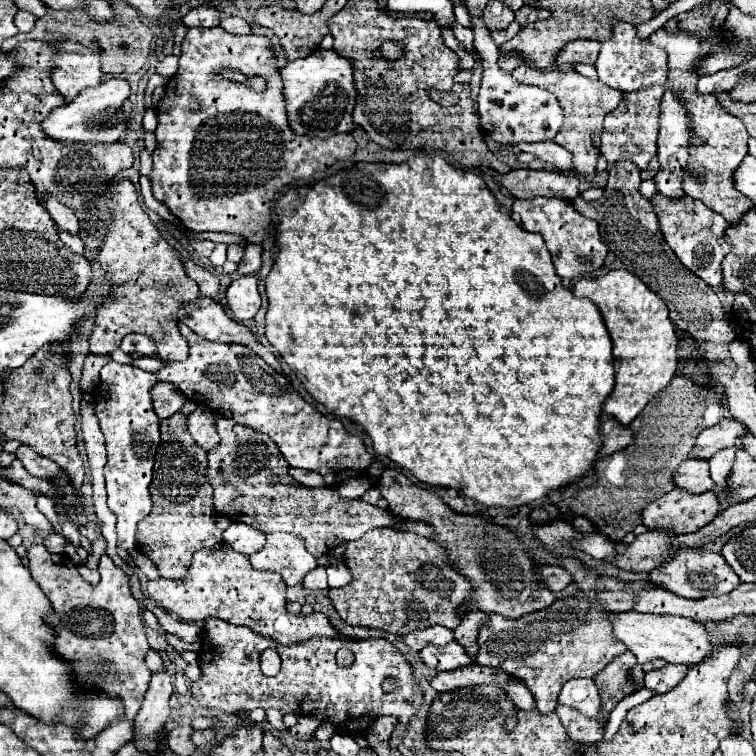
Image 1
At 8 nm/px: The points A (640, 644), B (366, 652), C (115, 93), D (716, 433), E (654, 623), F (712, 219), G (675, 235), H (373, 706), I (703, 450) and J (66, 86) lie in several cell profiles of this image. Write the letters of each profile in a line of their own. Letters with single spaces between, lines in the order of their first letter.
A E
B H
C
D I
F G
J

